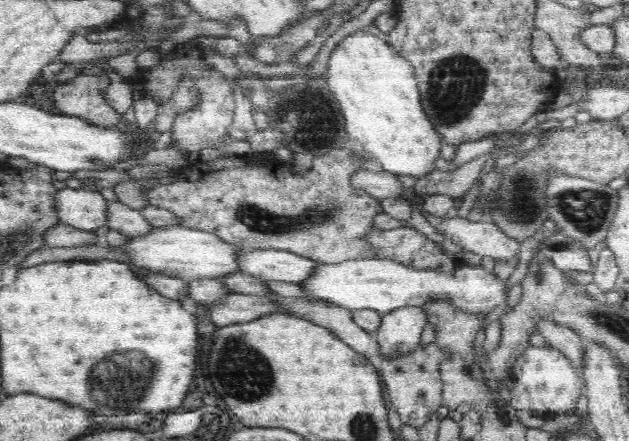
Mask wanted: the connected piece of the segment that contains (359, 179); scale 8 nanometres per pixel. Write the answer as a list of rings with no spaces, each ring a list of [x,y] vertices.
[[[368,170],[360,172],[352,178],[352,182],[356,187],[360,187],[379,200],[403,198],[411,203],[411,199],[417,196],[416,194],[413,195],[413,191],[404,187],[397,175],[386,171],[372,172]]]

